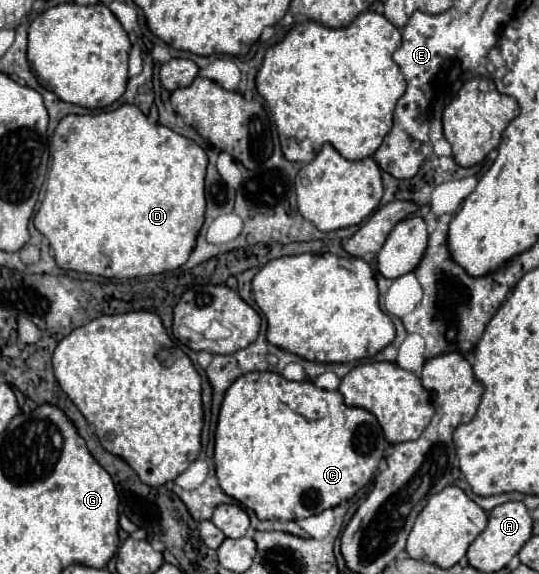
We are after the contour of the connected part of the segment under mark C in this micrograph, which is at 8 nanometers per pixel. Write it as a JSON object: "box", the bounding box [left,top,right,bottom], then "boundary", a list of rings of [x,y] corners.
{"box":[215,372,387,520],"boundary":[[[249,372],[249,374],[239,376],[231,384],[231,388],[227,390],[227,394],[223,398],[215,430],[215,470],[217,470],[218,484],[223,488],[223,492],[227,496],[239,500],[243,506],[251,508],[259,520],[299,520],[299,518],[311,516],[313,512],[319,514],[327,508],[335,508],[339,502],[353,498],[376,475],[379,462],[385,452],[385,446],[387,446],[387,442],[383,438],[383,430],[381,430],[377,418],[371,412],[367,412],[365,408],[345,406],[343,394],[339,390],[333,390],[333,392],[323,390],[307,380],[305,382],[289,382],[281,374],[275,374],[275,372]]]}

